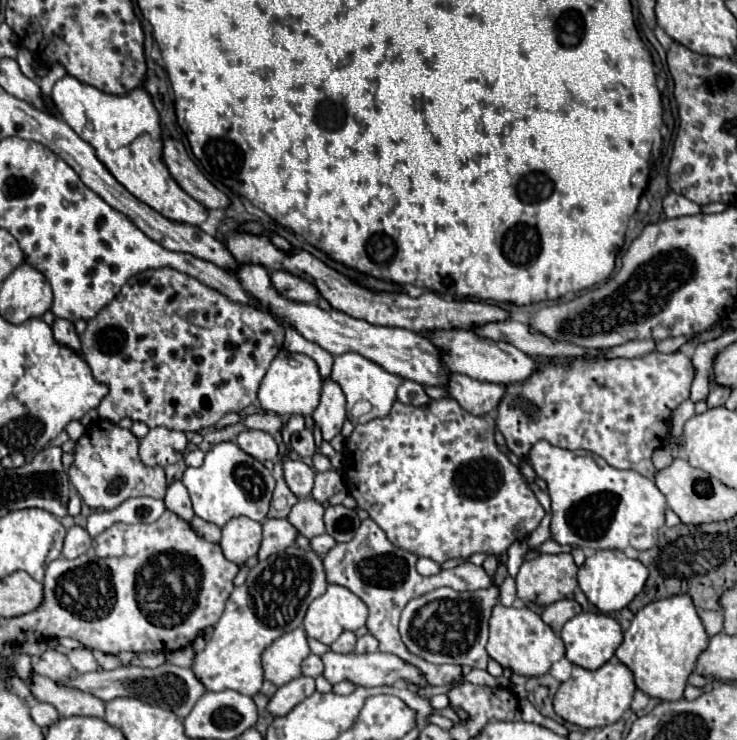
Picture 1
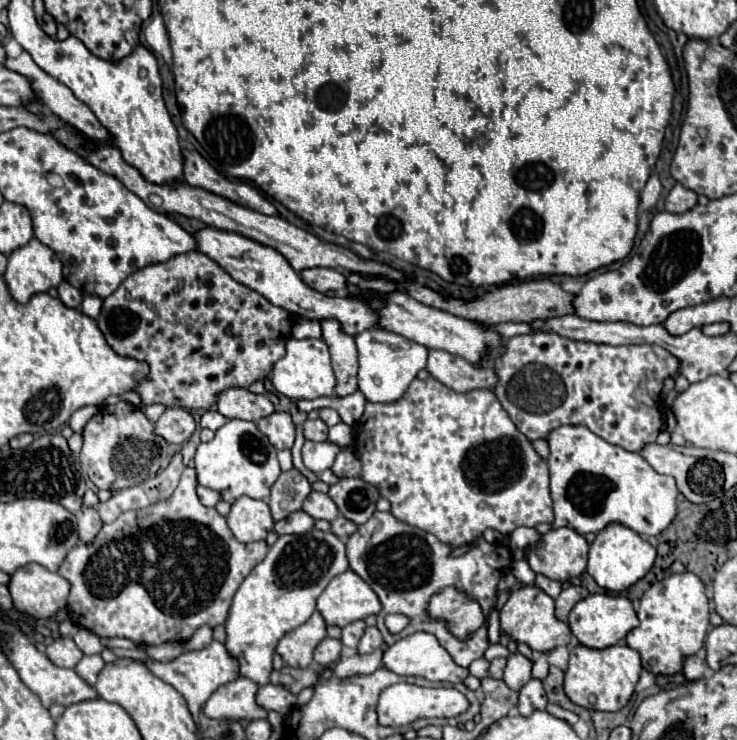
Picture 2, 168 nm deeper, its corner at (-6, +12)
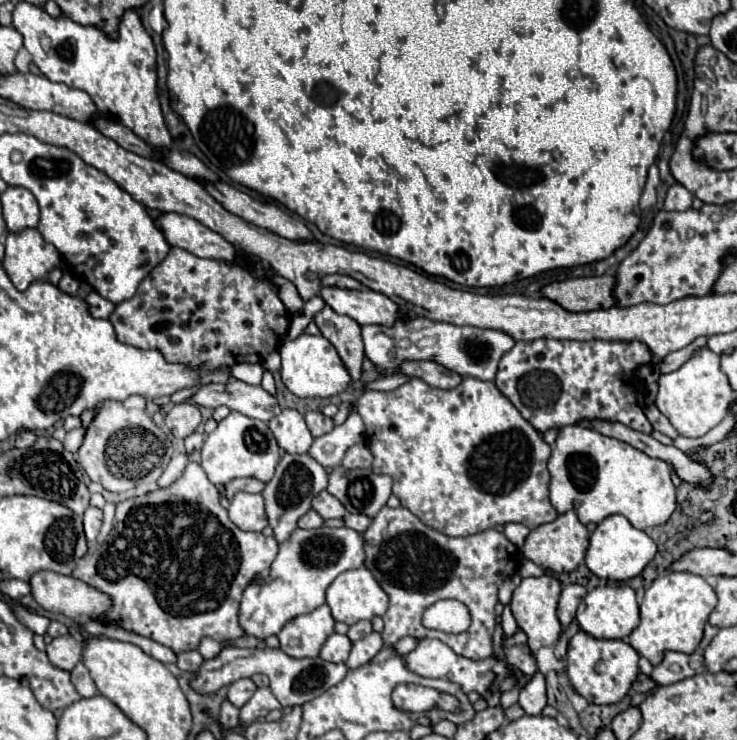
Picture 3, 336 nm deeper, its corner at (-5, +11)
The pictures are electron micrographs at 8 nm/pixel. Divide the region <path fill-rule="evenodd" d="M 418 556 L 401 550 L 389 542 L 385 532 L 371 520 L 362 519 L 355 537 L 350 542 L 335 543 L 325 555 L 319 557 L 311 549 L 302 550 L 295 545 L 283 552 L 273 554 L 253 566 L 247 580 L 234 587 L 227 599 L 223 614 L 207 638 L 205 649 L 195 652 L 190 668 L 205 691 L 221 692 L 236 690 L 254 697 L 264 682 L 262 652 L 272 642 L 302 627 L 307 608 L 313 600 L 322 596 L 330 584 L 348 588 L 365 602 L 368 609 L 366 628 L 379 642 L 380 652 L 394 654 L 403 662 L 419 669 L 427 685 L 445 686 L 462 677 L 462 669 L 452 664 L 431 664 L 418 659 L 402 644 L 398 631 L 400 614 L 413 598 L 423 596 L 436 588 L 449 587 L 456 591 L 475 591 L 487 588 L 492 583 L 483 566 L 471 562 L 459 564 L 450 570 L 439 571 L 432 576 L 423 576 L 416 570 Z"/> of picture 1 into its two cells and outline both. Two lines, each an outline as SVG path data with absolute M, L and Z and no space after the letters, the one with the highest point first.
M371 517L362 519L355 537L350 542L335 543L335 546L320 558L329 585L344 586L365 602L368 609L366 628L368 633L377 638L379 642L378 651L394 654L403 662L418 668L427 685L445 686L452 684L454 679L463 676L462 669L459 666L431 664L411 654L407 647L402 644L398 623L403 608L411 599L423 596L423 594L432 592L436 588L449 587L456 591L475 591L489 587L492 578L486 574L482 565L478 566L466 562L455 566L455 568L450 568L450 570L442 569L432 576L423 576L416 570L418 556L391 544L385 532L371 520Z
M295 545L285 548L283 552L273 554L269 558L260 561L259 564L253 566L247 574L247 580L241 586L234 587L231 595L227 599L223 614L218 622L214 625L214 629L207 638L205 649L202 652L195 652L190 668L194 676L201 682L205 691L221 692L223 690L236 690L240 694L254 697L261 690L264 682L262 670L262 652L272 642L302 627L303 618L307 612L307 608L313 600L322 596L327 591L327 583L325 572L322 568L322 560L318 554L312 552L311 549L302 550L296 548Z

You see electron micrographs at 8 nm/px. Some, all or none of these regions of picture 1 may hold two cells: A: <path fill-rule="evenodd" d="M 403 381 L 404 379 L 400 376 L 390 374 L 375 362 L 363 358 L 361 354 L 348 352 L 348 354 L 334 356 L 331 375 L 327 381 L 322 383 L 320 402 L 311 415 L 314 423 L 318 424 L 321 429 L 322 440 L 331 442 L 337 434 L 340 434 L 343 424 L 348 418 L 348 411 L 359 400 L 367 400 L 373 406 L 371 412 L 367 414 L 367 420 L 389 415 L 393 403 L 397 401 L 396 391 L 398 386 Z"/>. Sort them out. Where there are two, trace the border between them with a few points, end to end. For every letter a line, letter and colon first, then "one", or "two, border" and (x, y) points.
A: two, border (329, 377), (339, 386), (344, 396), (345, 407), (348, 410)

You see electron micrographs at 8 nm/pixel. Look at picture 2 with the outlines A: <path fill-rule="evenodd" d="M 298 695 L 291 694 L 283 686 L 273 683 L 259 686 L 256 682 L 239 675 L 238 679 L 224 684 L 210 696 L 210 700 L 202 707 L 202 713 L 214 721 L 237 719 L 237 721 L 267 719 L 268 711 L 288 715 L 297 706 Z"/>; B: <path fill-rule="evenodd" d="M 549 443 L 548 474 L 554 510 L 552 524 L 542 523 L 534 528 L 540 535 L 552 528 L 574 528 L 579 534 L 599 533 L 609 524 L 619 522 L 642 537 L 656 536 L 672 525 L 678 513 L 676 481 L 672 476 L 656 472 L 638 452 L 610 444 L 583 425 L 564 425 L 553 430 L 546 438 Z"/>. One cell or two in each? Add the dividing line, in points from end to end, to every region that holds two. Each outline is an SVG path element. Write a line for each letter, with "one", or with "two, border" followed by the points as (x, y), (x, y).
A: two, border (259, 686), (255, 692), (254, 700), (258, 705), (268, 710)
B: one

